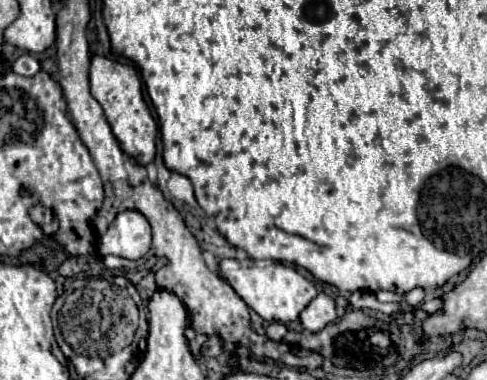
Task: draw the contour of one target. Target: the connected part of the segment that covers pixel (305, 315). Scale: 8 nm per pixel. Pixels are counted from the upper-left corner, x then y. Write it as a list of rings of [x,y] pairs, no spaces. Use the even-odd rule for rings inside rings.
[[[320,292],[300,314],[300,322],[308,332],[320,332],[324,326],[334,322],[336,318],[338,318],[336,302],[324,292]]]

